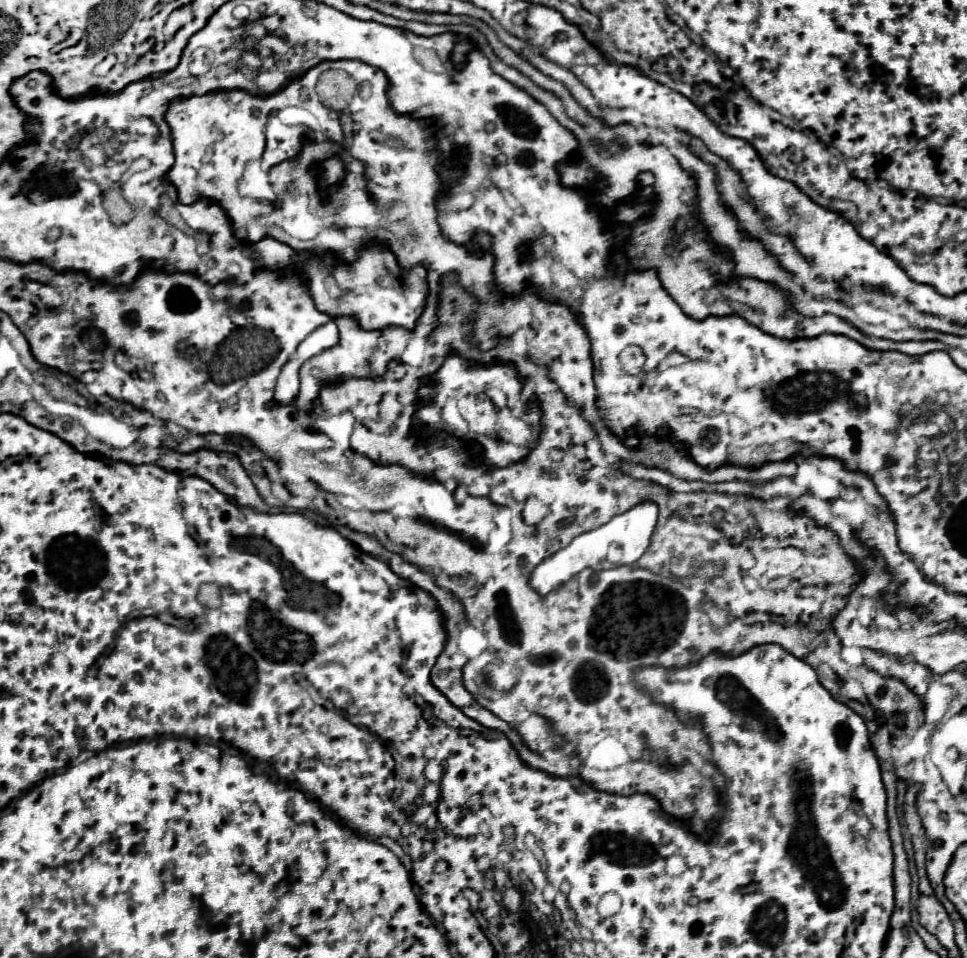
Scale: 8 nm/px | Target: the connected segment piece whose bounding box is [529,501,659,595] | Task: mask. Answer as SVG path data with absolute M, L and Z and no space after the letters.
M641 501L641 503L633 505L631 509L627 509L625 513L615 515L609 523L605 523L593 531L577 535L565 549L559 549L553 557L545 559L541 565L535 567L535 571L531 573L531 579L529 579L531 587L537 593L547 595L553 589L557 589L561 583L569 581L575 573L583 571L585 567L611 569L611 567L635 563L649 547L651 535L657 525L657 515L659 515L659 507L653 501Z

